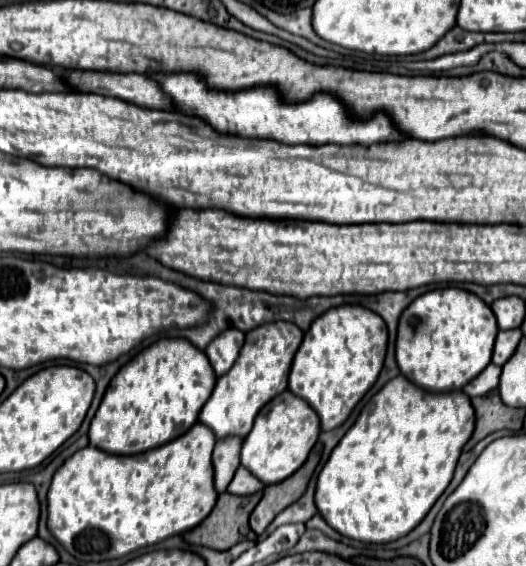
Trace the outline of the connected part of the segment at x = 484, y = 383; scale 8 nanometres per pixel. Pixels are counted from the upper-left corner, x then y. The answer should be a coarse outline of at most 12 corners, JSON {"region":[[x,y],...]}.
{"region":[[490,364],[464,390],[470,398],[498,388],[500,368]]}

